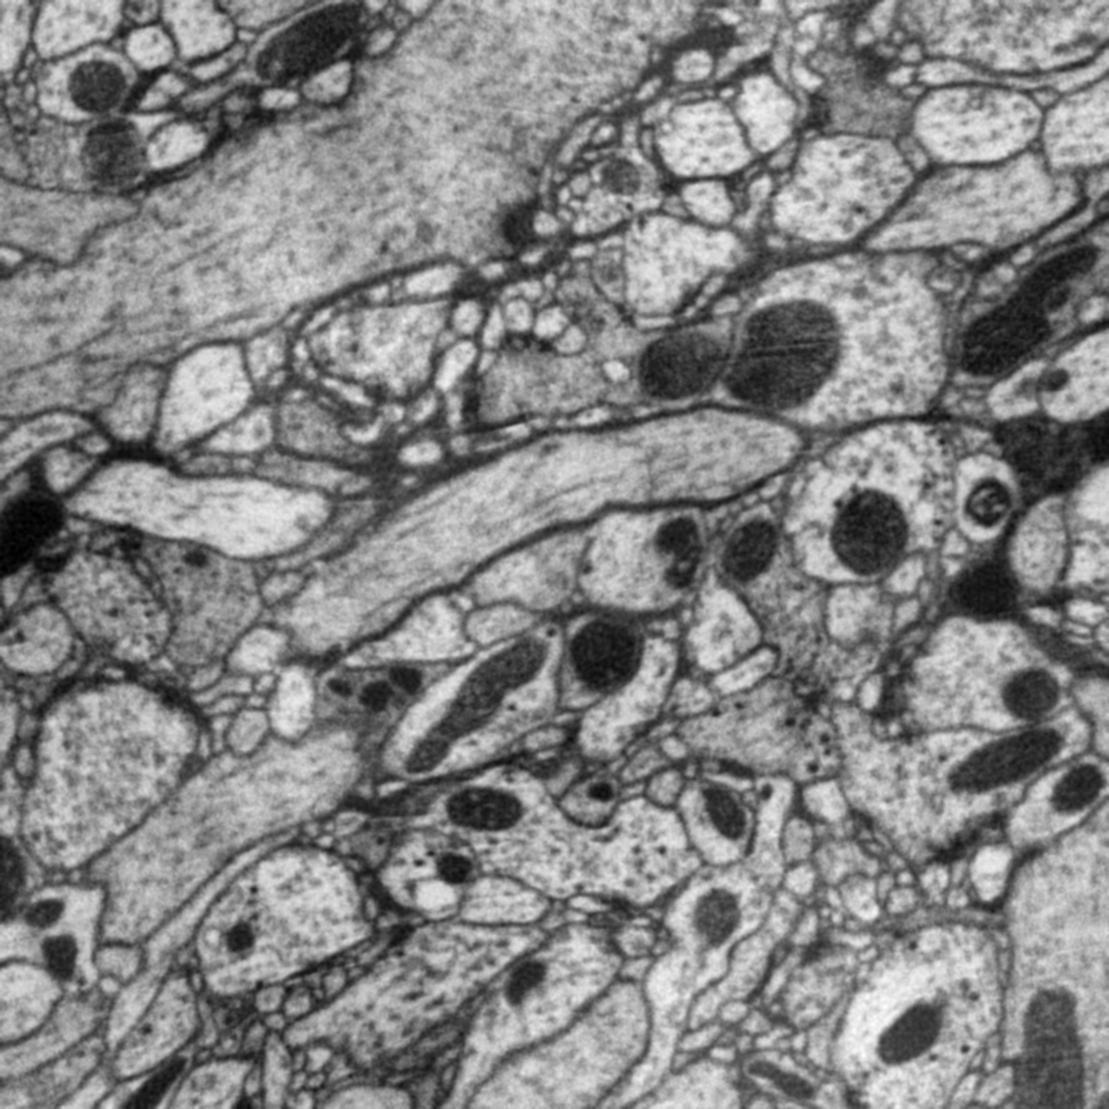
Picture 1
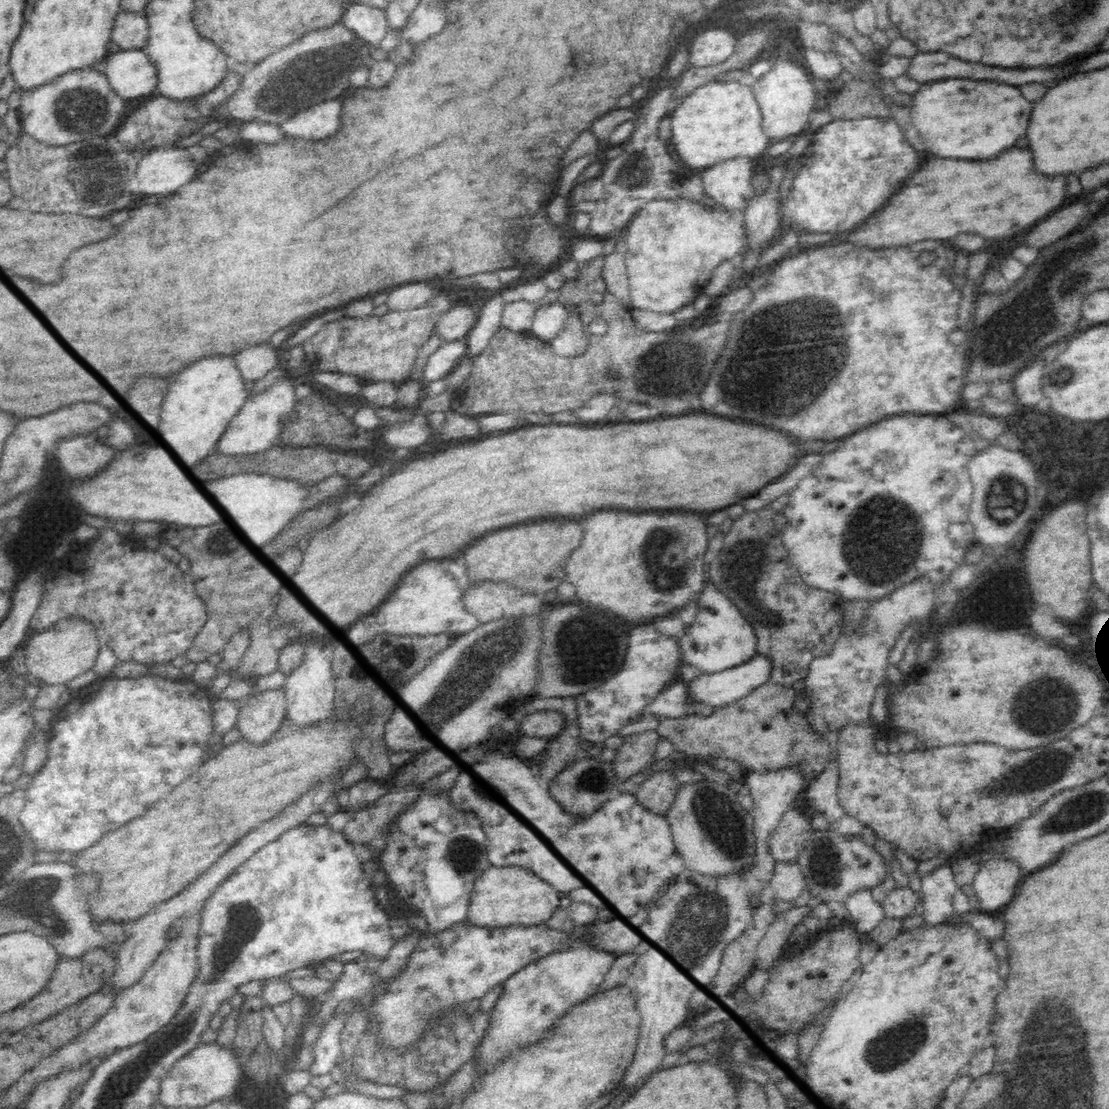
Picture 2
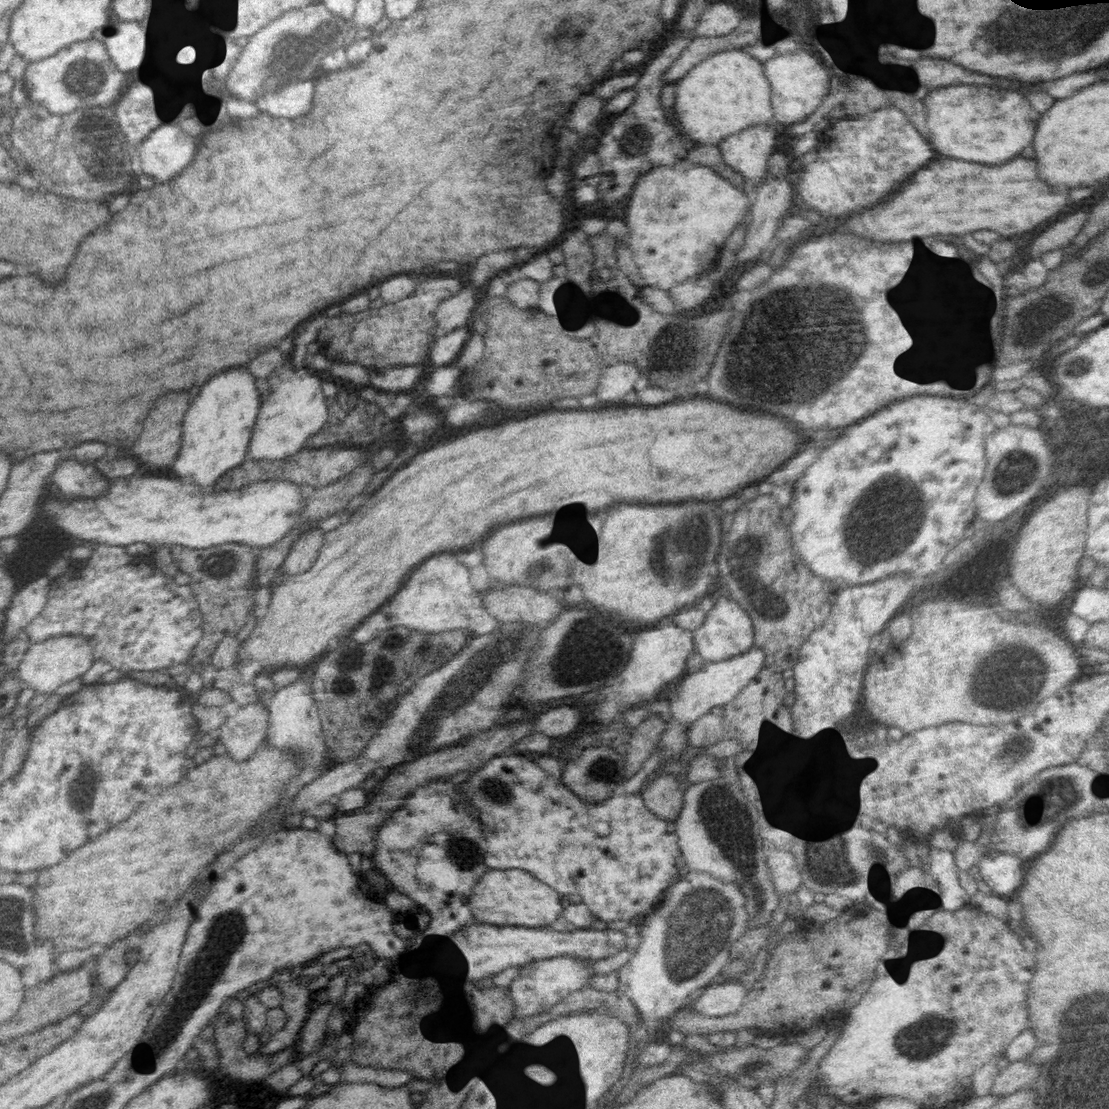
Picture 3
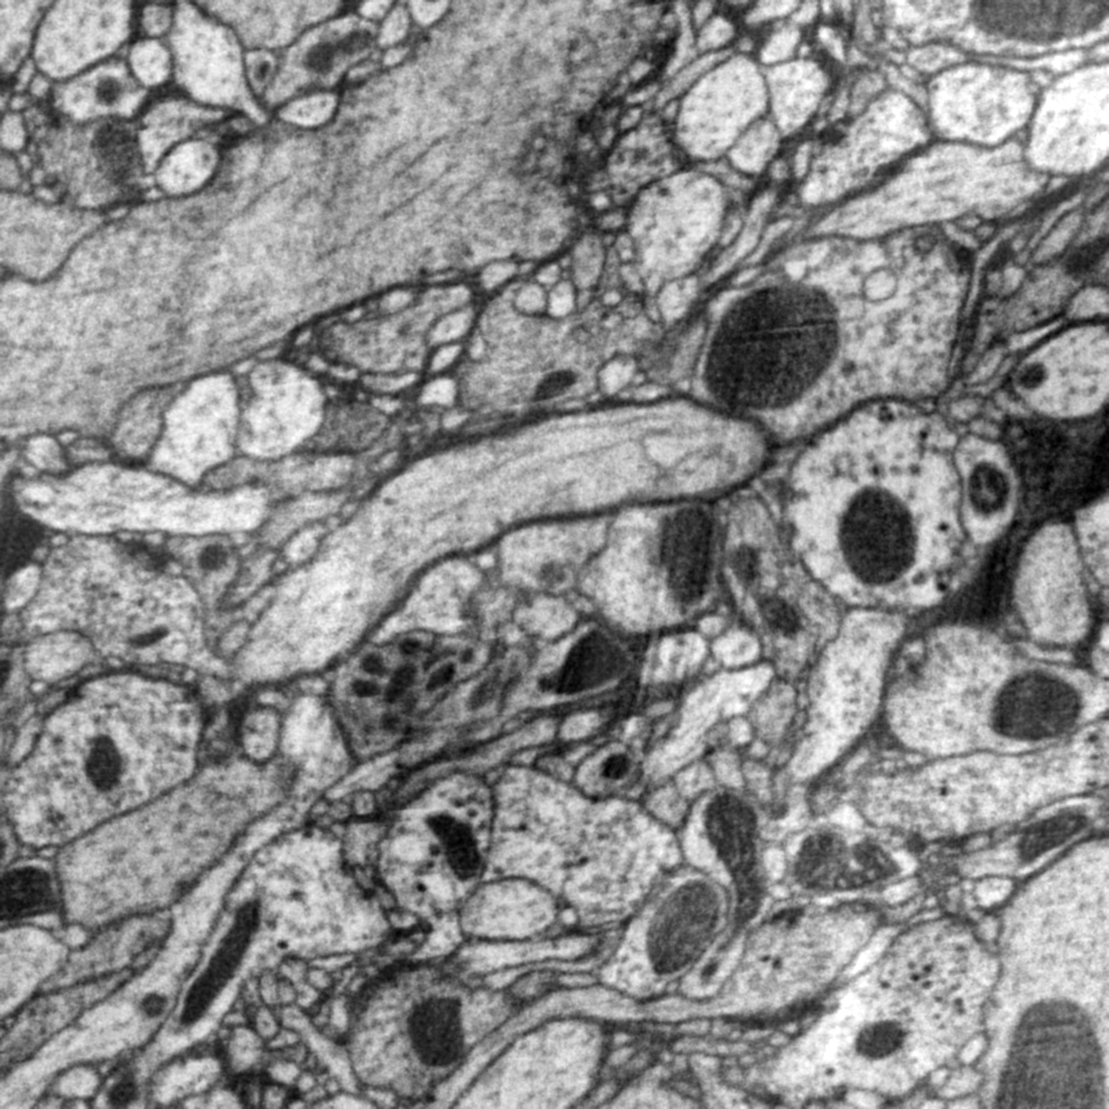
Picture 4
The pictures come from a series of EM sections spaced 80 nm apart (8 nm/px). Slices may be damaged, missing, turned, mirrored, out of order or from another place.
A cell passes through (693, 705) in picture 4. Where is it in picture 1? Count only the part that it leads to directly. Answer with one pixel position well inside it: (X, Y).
(743, 675)

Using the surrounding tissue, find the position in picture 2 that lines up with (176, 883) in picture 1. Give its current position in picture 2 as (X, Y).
(182, 863)

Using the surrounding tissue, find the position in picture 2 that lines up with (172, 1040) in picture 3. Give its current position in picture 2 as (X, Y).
(198, 1019)

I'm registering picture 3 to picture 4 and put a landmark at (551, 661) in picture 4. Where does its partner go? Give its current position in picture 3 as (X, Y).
(533, 656)

